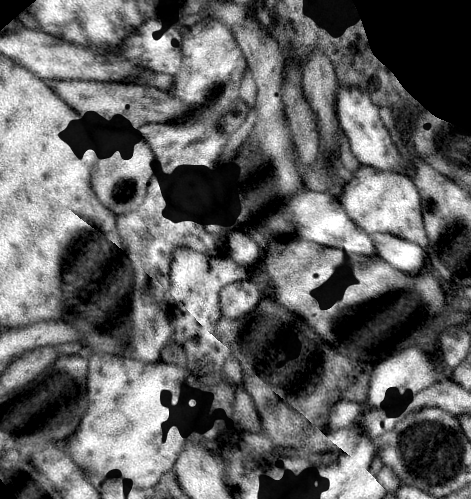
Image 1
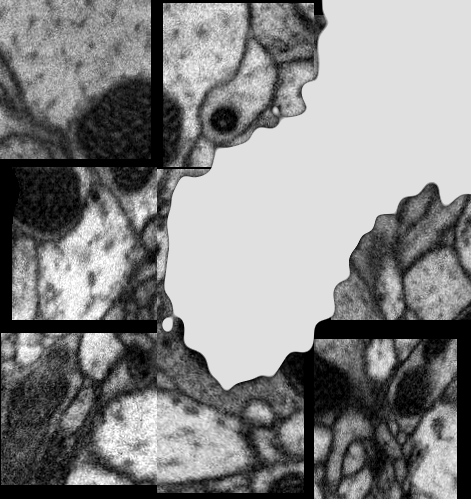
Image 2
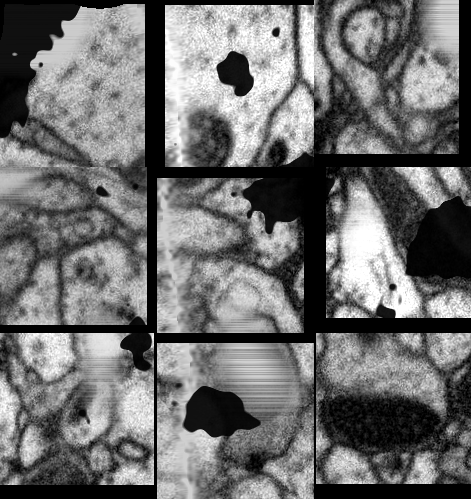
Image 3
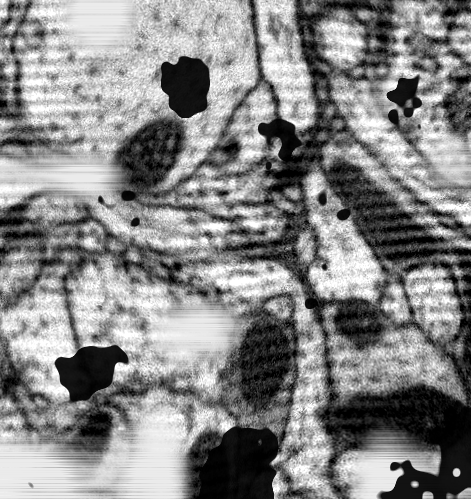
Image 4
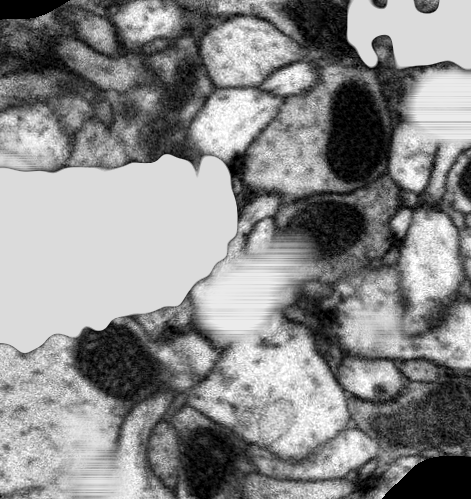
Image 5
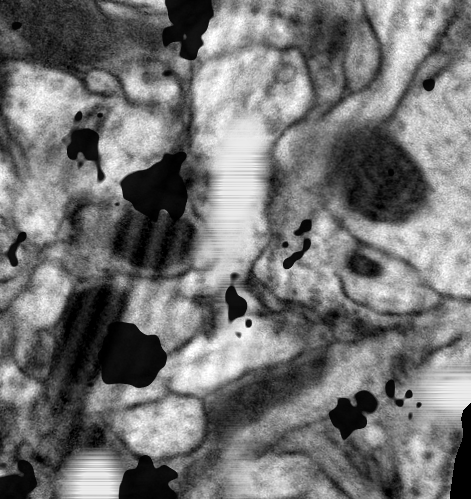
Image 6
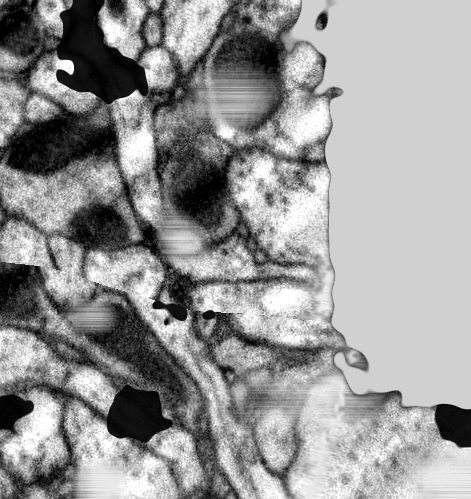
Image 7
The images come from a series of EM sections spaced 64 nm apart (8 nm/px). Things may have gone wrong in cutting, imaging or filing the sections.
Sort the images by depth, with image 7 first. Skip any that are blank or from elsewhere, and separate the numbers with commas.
7, 4, 3, 6, 5, 1, 2

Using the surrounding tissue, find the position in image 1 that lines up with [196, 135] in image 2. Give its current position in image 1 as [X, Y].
[114, 223]

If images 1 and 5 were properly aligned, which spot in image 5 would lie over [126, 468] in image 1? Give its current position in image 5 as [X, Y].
[325, 436]

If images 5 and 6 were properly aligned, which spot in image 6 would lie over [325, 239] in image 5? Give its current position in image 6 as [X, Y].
[147, 228]

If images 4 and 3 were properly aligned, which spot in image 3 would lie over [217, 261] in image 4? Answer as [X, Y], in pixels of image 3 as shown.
[224, 266]

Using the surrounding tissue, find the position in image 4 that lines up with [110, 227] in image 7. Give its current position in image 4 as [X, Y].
[351, 320]

